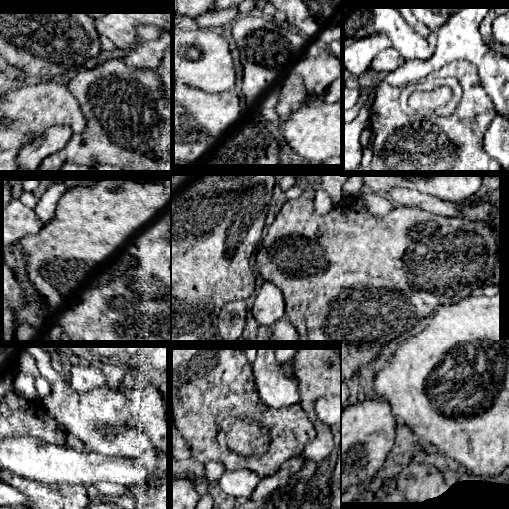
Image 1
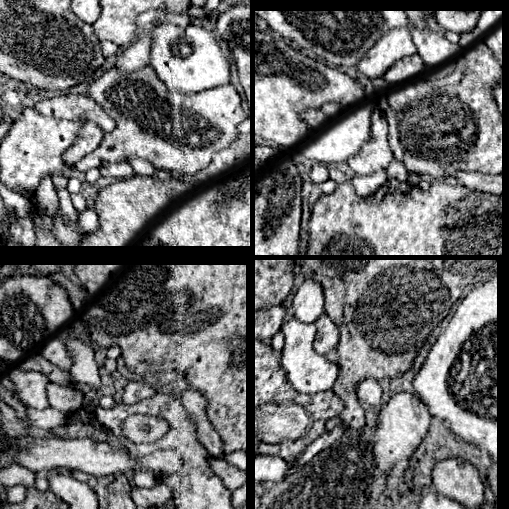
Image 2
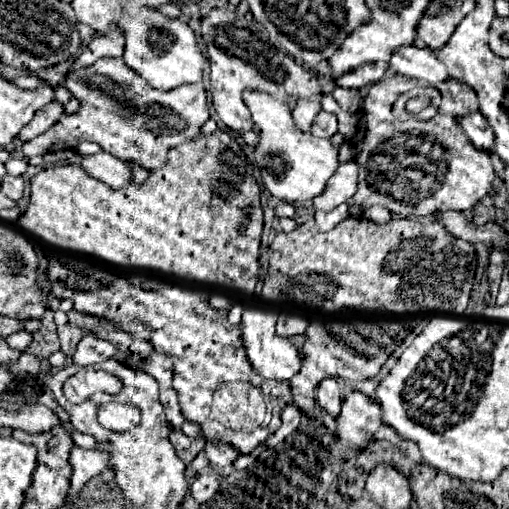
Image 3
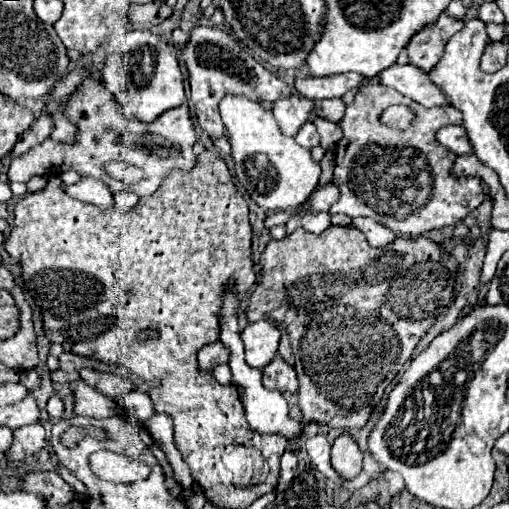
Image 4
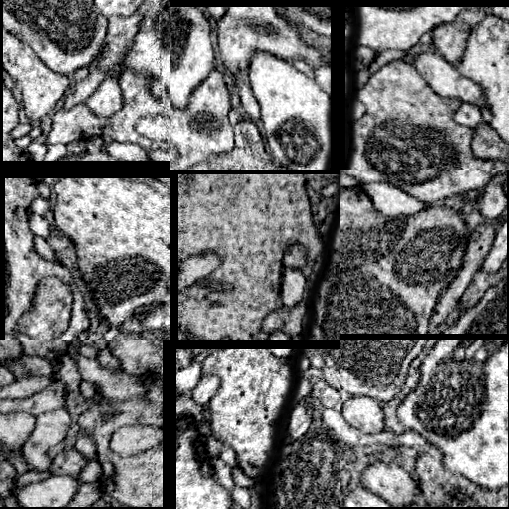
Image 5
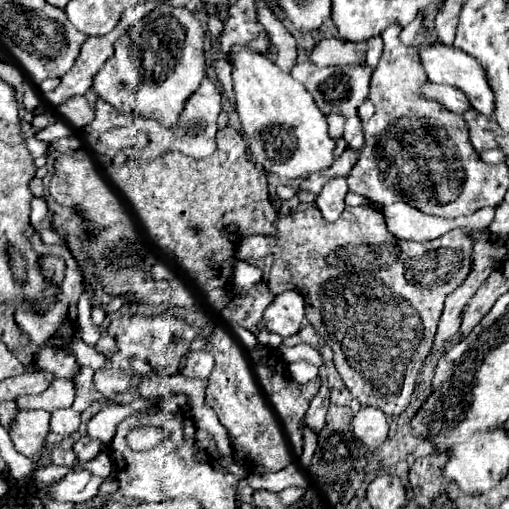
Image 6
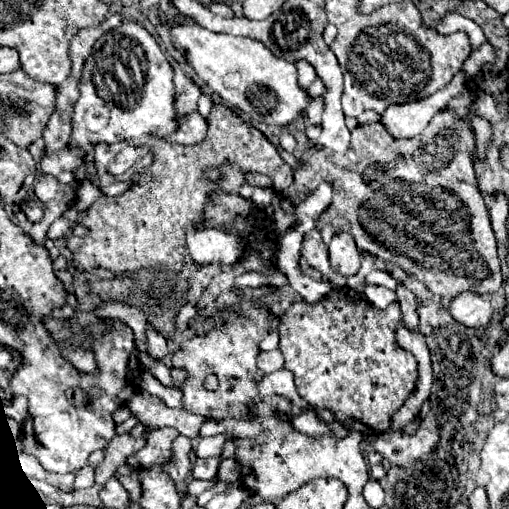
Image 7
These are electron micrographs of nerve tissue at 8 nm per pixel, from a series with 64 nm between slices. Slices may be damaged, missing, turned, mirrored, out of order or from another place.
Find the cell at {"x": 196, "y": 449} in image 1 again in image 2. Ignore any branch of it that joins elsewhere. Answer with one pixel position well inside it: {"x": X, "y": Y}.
{"x": 169, "y": 238}

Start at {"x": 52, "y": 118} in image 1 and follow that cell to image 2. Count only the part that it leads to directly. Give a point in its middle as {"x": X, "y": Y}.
{"x": 68, "y": 106}

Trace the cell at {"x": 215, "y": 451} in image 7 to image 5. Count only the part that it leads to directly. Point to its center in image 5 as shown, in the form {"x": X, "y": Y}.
{"x": 84, "y": 446}

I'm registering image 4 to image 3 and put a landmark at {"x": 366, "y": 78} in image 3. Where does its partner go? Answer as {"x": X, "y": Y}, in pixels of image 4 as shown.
{"x": 343, "y": 90}

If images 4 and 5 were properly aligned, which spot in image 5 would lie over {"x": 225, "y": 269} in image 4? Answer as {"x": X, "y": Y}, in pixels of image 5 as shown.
{"x": 288, "y": 243}

